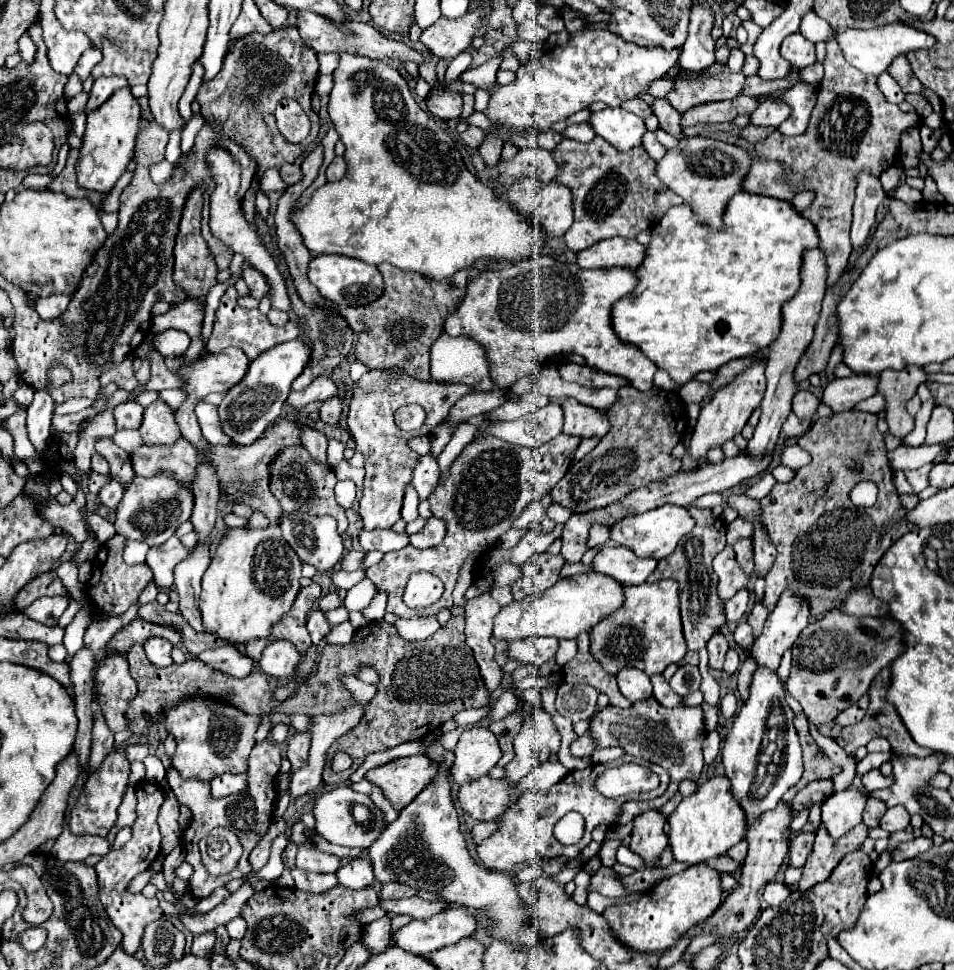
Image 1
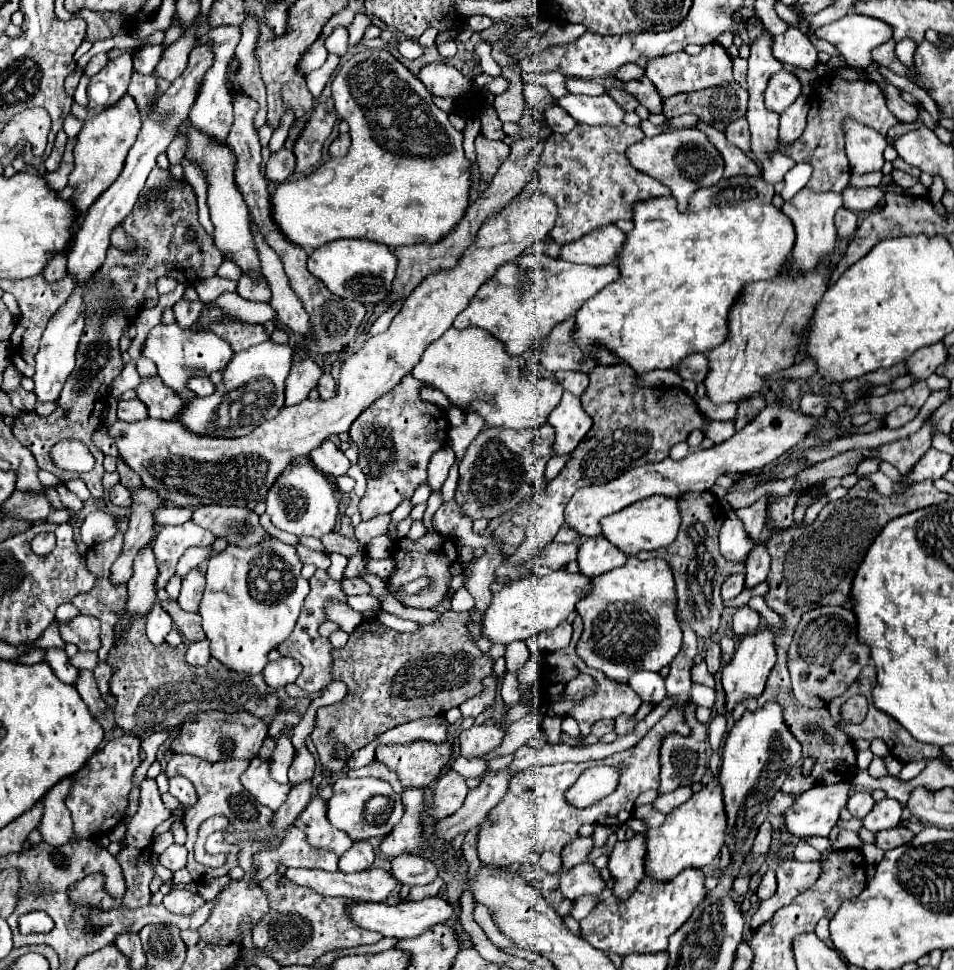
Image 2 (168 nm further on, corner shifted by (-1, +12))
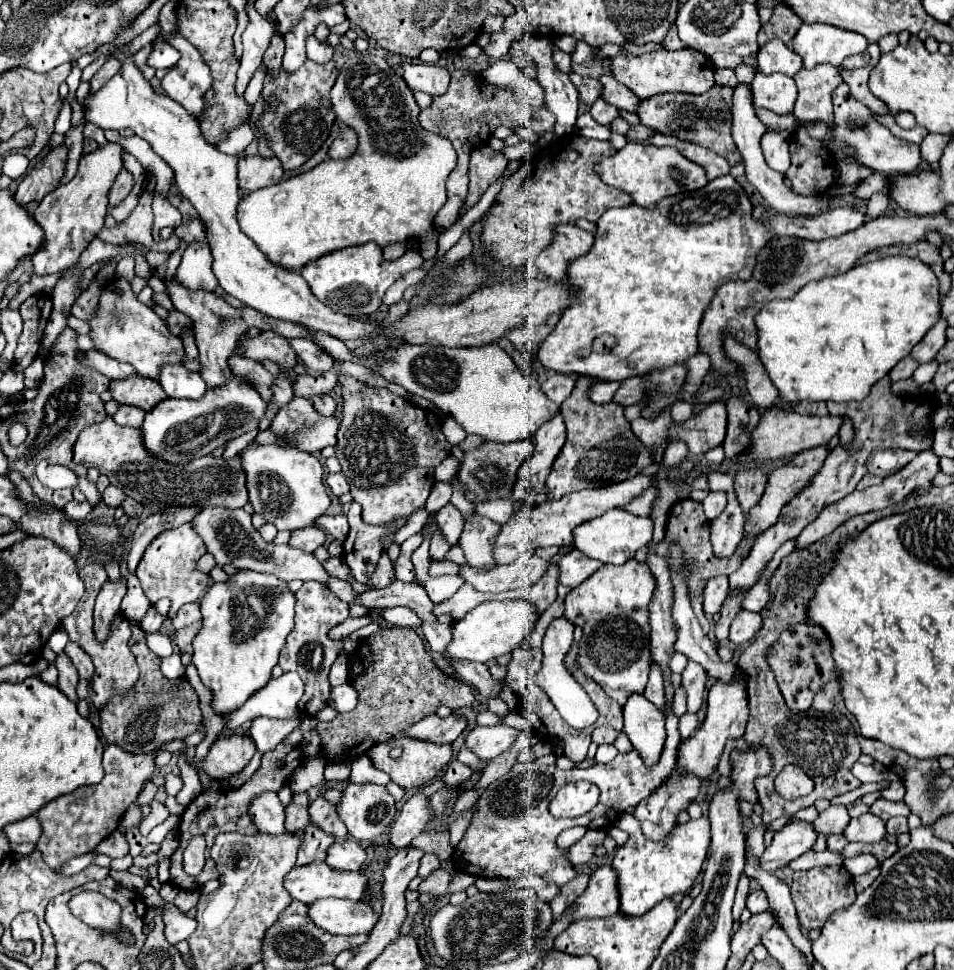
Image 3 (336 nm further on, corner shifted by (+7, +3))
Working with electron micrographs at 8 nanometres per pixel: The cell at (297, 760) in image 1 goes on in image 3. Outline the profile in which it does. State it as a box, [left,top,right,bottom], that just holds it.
[286,792,308,832]

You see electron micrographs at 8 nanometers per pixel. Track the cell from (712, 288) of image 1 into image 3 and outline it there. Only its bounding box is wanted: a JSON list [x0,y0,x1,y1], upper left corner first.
[538,176,772,380]

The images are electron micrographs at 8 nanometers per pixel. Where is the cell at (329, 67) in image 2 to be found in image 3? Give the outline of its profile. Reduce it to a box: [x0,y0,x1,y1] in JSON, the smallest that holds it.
[306,36,332,64]

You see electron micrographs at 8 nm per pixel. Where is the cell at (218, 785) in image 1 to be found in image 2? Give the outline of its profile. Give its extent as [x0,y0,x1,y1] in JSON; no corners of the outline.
[240,759,290,811]

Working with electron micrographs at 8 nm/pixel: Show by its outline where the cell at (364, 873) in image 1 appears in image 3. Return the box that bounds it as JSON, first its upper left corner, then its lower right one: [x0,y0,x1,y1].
[326,840,366,872]

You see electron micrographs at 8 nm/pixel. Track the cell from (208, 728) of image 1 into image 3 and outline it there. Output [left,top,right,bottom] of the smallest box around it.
[190,734,256,778]

